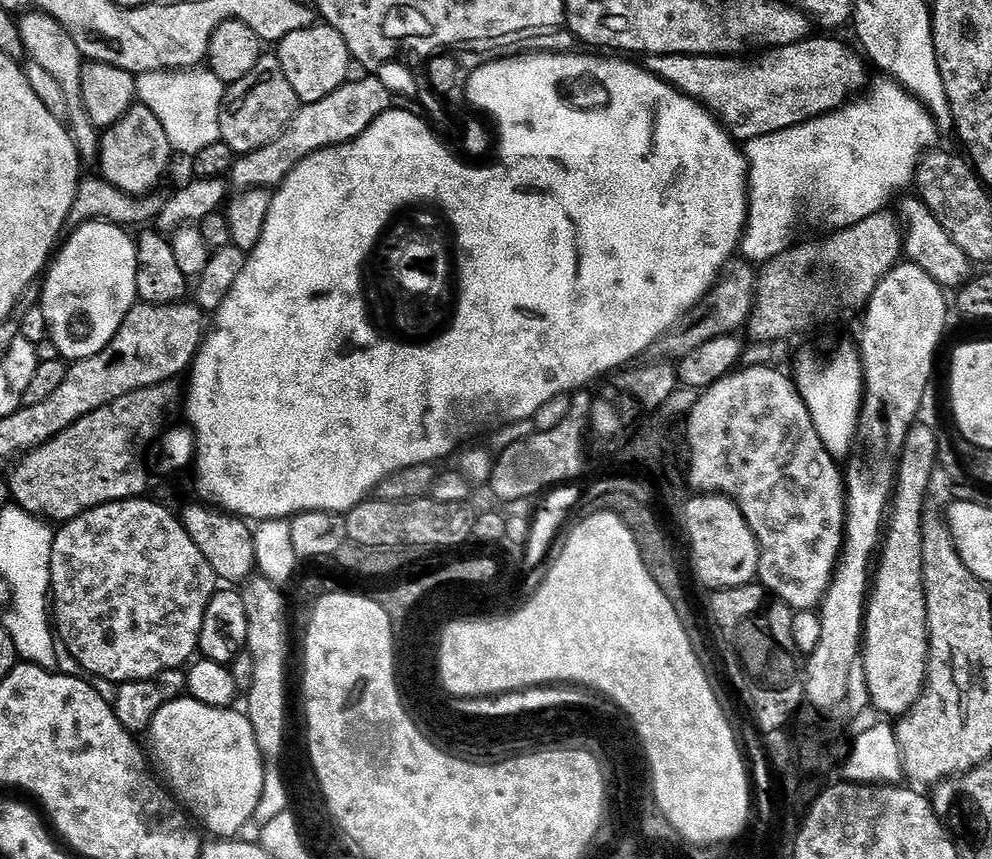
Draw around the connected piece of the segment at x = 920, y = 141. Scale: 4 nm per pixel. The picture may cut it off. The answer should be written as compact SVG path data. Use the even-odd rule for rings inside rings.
M895 82L884 83L888 84L874 85L861 100L853 99L833 112L743 145L748 162L748 223L739 246L743 259L763 266L781 256L793 247L800 220L804 224L825 224L828 230L849 228L862 218L870 218L870 214L885 211L892 195L913 183L922 157L938 137L936 121L907 88Z

